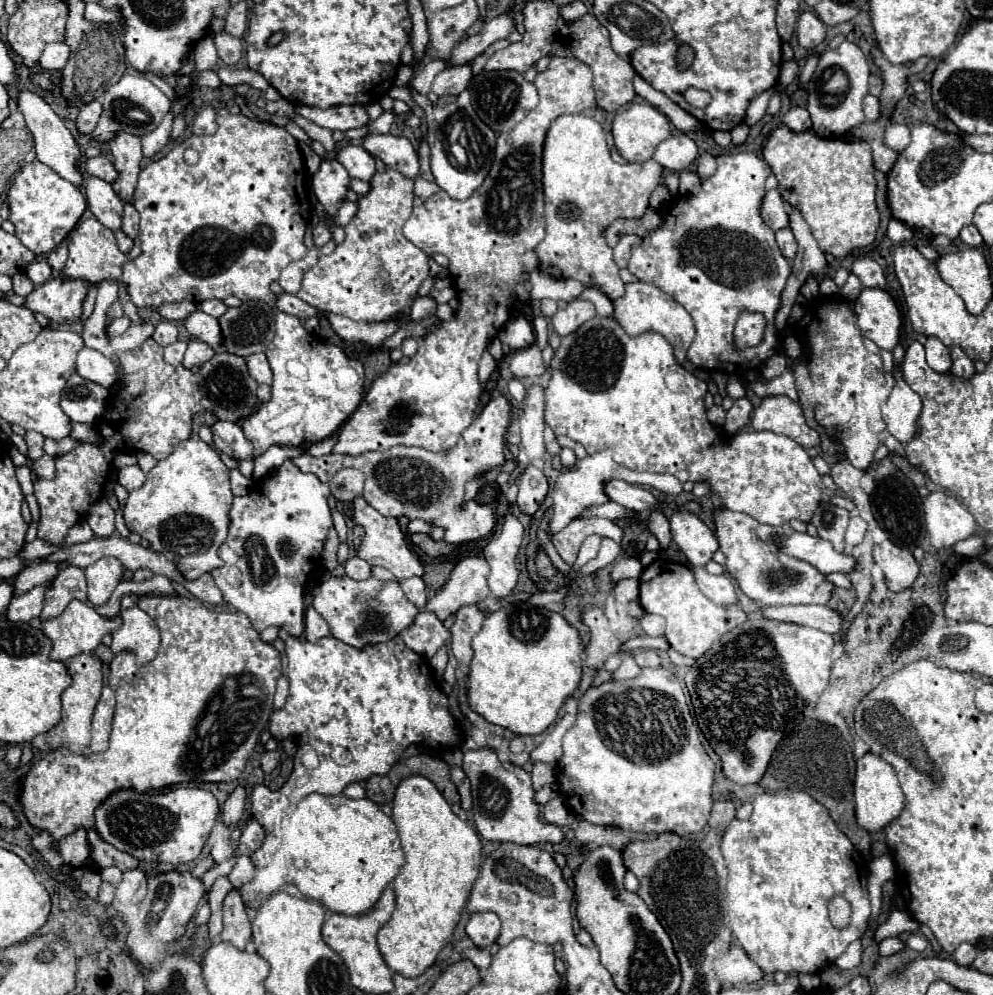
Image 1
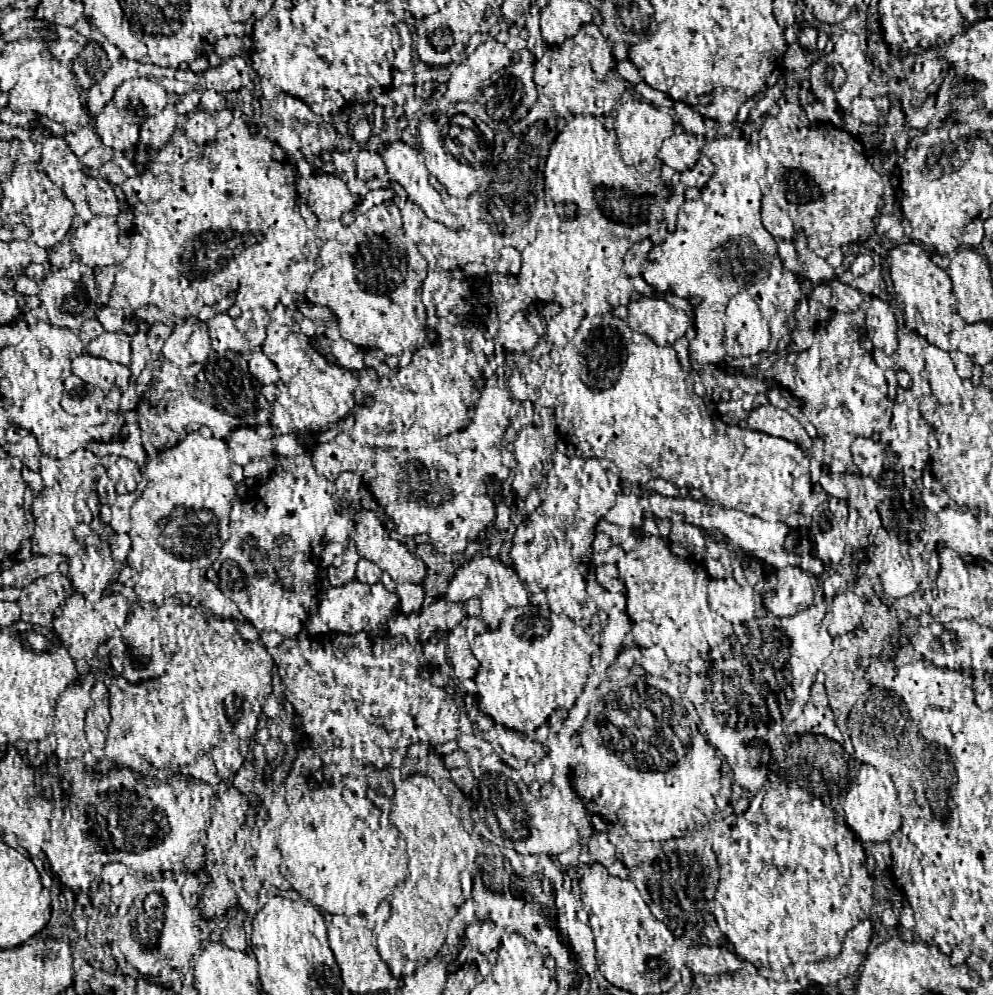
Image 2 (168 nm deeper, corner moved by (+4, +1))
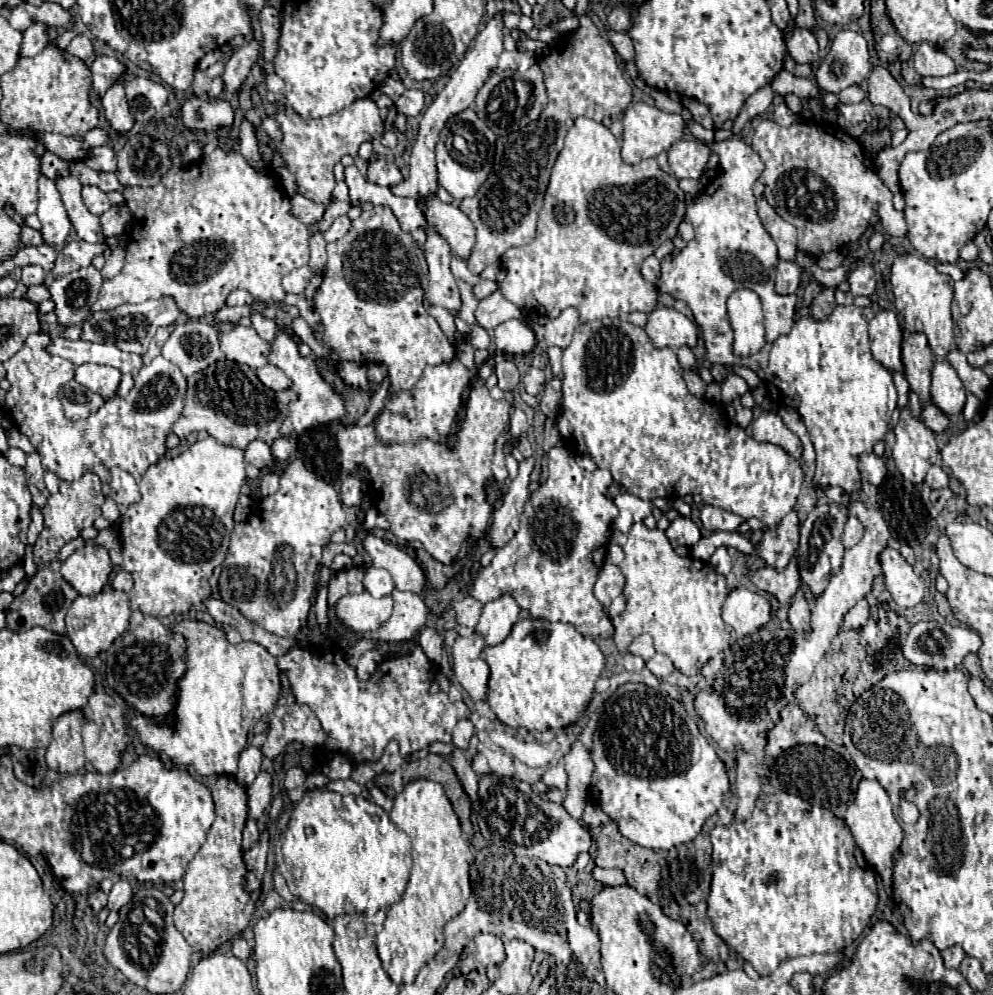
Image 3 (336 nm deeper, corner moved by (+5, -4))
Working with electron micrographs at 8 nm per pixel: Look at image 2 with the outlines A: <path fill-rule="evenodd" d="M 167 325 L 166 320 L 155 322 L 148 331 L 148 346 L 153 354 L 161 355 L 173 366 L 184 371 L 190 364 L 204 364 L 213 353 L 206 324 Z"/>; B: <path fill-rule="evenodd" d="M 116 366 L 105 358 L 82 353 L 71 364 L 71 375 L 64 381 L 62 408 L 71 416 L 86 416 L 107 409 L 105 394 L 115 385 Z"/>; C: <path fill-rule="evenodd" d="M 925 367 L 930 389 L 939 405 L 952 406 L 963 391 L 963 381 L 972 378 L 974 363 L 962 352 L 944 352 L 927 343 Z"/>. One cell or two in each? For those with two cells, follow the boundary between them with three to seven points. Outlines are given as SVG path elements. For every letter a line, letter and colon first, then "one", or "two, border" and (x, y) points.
A: two, border (173, 326), (163, 342), (161, 354)
B: two, border (71, 375), (74, 374), (83, 381), (94, 385), (104, 395)
C: two, border (949, 353), (956, 373), (963, 380)

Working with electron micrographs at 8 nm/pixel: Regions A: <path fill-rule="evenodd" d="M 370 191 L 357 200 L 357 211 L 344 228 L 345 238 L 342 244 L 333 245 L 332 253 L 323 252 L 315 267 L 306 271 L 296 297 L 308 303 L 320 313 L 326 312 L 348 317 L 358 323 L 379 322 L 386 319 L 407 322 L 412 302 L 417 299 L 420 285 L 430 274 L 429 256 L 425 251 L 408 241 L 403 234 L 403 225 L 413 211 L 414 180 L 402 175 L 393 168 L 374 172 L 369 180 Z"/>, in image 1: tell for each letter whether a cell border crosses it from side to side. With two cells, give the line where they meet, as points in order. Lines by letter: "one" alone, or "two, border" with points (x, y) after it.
A: one

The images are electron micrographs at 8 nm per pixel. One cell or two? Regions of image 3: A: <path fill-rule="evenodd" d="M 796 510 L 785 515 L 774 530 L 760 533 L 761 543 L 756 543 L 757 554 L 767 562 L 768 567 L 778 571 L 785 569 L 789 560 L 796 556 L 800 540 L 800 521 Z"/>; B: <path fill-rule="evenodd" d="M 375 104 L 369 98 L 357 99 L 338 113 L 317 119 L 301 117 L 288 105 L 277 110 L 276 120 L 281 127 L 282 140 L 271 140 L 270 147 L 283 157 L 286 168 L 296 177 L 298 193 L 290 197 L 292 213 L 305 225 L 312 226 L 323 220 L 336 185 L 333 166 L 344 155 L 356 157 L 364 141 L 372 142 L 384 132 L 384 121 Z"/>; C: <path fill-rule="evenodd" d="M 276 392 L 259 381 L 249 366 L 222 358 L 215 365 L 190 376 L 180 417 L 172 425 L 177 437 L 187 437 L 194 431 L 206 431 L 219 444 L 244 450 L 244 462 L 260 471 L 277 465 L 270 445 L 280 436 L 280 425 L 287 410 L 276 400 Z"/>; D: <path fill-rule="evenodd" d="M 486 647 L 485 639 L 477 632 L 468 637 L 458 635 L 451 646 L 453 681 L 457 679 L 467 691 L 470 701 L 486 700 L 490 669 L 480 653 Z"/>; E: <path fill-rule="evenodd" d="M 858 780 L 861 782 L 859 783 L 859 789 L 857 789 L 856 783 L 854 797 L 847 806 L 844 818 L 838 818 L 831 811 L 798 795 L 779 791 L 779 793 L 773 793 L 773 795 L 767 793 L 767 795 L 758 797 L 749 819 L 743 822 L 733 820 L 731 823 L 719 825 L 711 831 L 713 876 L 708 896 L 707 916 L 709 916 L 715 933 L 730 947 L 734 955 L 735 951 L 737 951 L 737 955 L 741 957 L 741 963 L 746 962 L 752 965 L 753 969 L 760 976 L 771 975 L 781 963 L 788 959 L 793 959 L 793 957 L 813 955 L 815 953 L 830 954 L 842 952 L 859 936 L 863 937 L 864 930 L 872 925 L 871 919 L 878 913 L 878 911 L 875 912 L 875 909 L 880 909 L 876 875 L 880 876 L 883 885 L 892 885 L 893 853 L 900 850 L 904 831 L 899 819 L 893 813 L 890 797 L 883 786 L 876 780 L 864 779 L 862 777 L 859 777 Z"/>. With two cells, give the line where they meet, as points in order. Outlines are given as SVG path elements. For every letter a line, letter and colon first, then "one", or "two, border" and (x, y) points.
A: one
B: two, border (298, 192), (316, 202), (328, 201)
C: two, border (269, 445), (264, 440), (255, 438), (247, 444), (244, 450)
D: one
E: two, border (844, 818), (844, 823), (854, 838), (856, 846), (866, 862), (877, 874)

